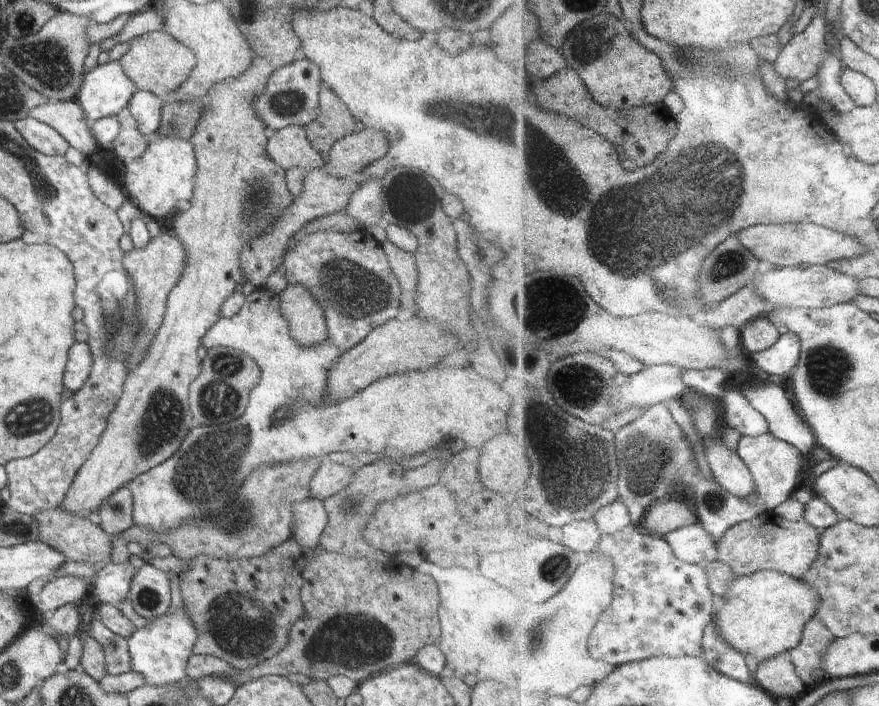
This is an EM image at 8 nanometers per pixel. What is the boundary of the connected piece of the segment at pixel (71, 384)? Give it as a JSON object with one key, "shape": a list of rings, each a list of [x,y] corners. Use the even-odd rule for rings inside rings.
{"shape":[[[74,341],[68,351],[68,362],[63,376],[63,383],[72,392],[78,392],[88,380],[93,365],[91,348],[83,342]]]}

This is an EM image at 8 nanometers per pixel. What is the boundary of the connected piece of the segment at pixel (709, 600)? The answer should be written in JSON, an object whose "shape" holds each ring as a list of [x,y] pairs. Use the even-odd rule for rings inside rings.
{"shape":[[[636,527],[605,535],[597,546],[598,555],[604,555],[617,564],[618,576],[615,576],[616,598],[610,610],[606,609],[594,636],[589,640],[591,655],[596,660],[610,664],[628,664],[640,662],[654,656],[702,657],[704,652],[705,632],[715,620],[714,594],[710,584],[710,575],[703,564],[690,564],[683,561],[666,538],[655,536]]]}

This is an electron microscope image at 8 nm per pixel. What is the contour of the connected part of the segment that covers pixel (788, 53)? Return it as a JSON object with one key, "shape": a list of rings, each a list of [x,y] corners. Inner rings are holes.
{"shape":[[[815,18],[809,27],[789,40],[774,68],[785,79],[810,80],[820,74],[829,52],[826,38],[830,34],[827,20]]]}

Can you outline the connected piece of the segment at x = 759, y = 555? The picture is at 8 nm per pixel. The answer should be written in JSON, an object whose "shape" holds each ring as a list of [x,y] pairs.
{"shape":[[[774,510],[733,526],[723,540],[717,543],[715,555],[718,560],[729,562],[740,576],[774,569],[803,579],[820,556],[821,536],[822,531],[807,520],[789,521]]]}

